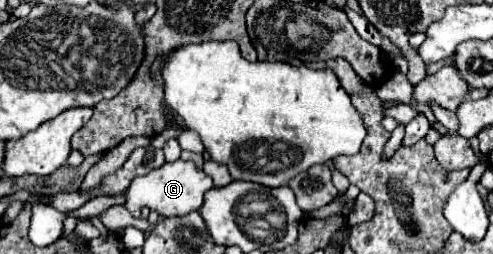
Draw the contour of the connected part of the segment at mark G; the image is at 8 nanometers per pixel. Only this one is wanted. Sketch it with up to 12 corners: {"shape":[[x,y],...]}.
{"shape":[[177,159],[135,177],[125,191],[133,217],[203,205],[211,177]]}

